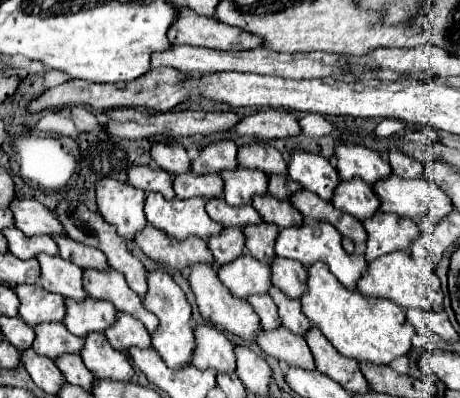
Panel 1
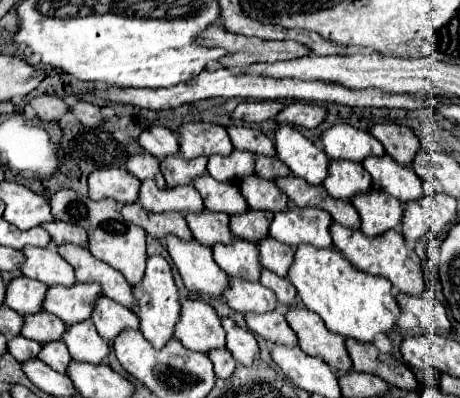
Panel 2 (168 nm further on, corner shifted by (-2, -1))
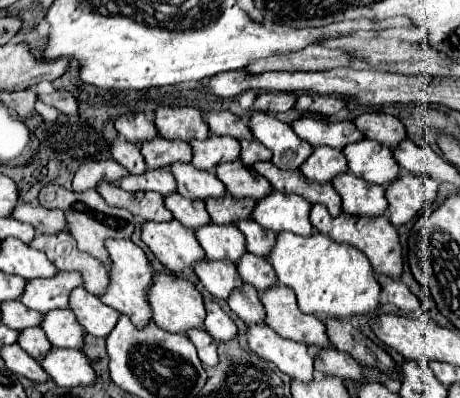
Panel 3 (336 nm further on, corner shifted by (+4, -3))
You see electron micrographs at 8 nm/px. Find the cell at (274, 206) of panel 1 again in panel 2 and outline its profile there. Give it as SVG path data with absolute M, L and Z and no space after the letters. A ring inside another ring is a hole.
M252 174L240 180L238 188L250 208L272 212L282 212L284 208L288 208L288 196L284 196L284 192L280 192L280 188L276 188L276 182L272 180L260 180L260 176Z

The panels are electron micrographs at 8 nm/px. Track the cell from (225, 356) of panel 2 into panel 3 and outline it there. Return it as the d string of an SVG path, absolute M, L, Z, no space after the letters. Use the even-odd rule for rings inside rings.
M190 330L188 338L196 346L198 356L200 356L200 360L202 360L204 366L218 366L216 342L214 342L214 338L210 338L208 332L204 332L204 330Z

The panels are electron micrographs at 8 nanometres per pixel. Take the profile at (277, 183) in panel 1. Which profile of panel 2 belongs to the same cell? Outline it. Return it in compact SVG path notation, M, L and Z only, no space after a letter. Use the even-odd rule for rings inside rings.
M254 156L254 168L260 178L268 178L268 180L276 180L280 176L290 174L286 164L276 156Z

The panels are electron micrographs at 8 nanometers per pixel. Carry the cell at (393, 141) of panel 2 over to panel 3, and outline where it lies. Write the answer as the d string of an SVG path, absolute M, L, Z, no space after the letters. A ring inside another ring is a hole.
M362 114L354 124L366 138L382 142L382 146L388 148L398 146L406 138L404 124L390 114Z

